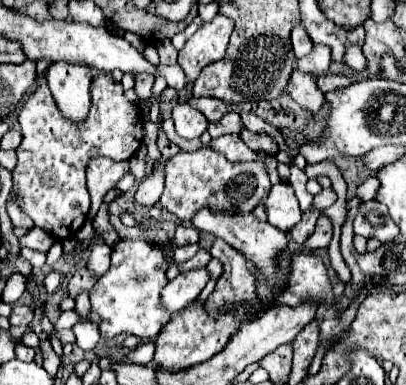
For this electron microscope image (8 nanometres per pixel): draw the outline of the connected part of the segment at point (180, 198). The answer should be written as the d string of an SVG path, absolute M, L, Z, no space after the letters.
M208 146L198 152L178 152L176 156L168 158L164 174L166 186L160 204L168 212L176 214L182 222L190 222L196 210L202 210L204 206L214 212L252 212L270 192L268 172L262 162L232 164L222 154L212 152Z

